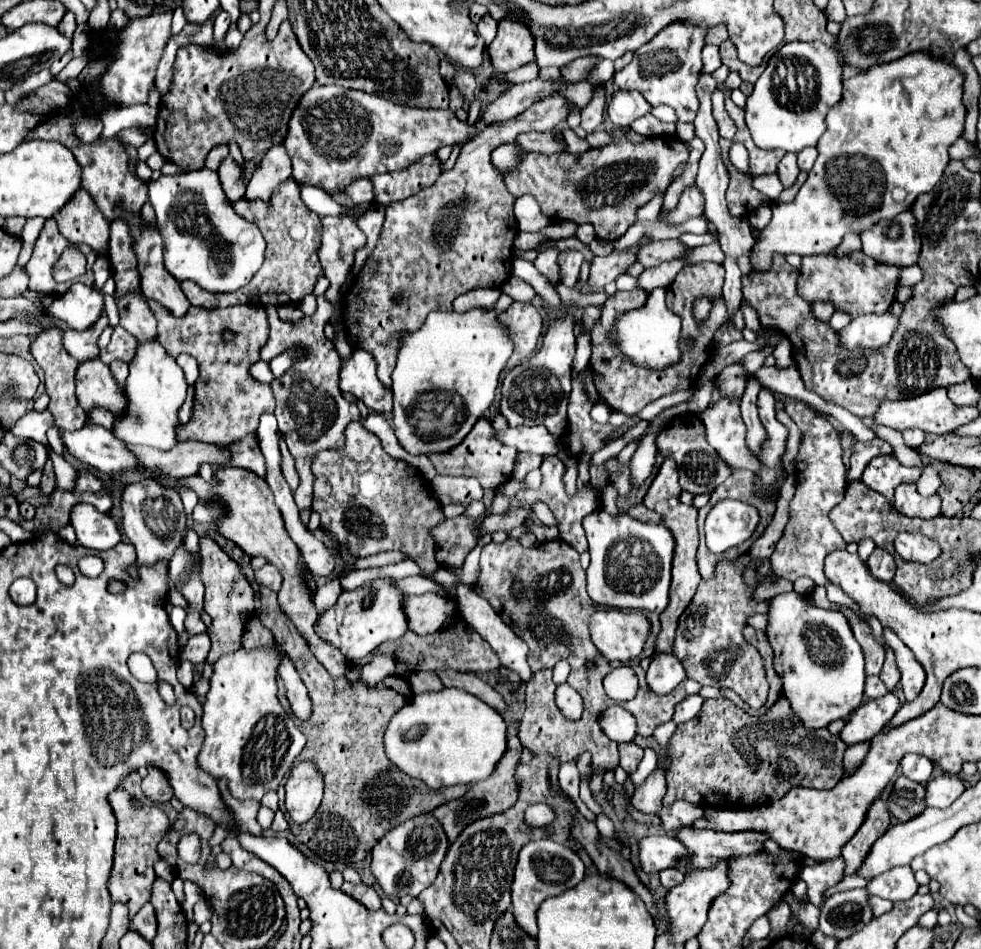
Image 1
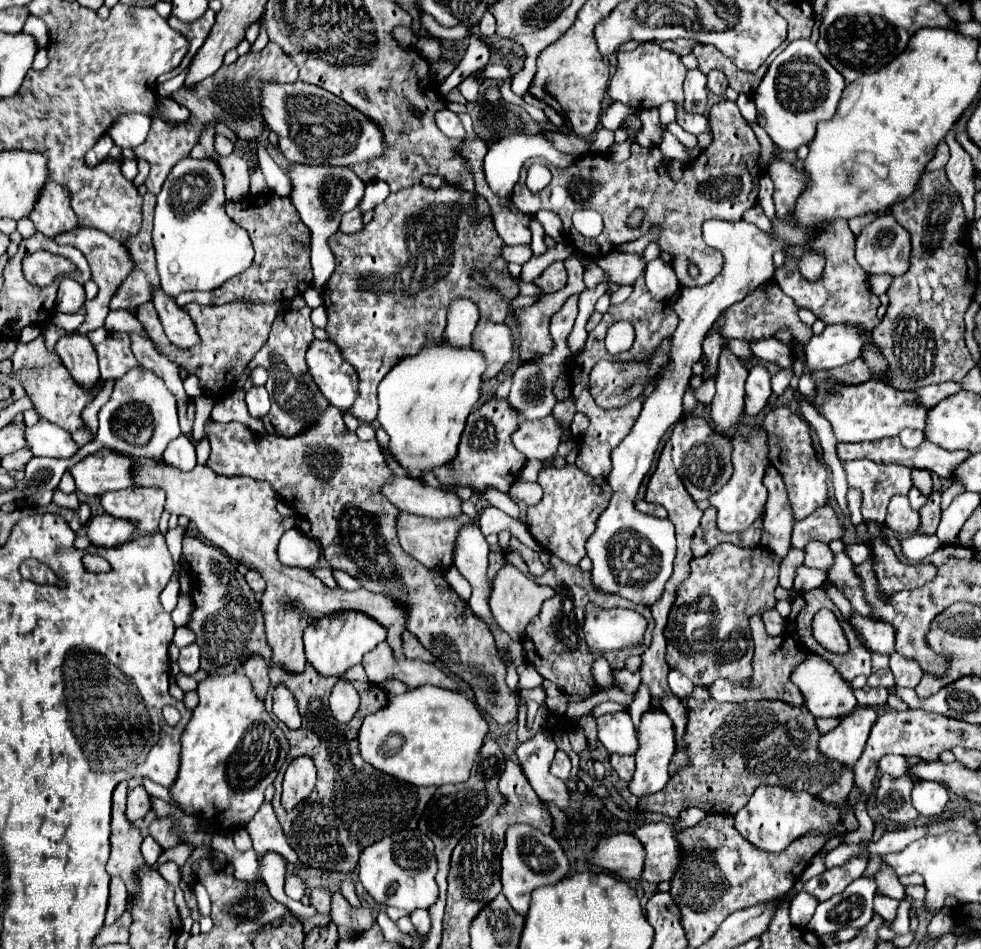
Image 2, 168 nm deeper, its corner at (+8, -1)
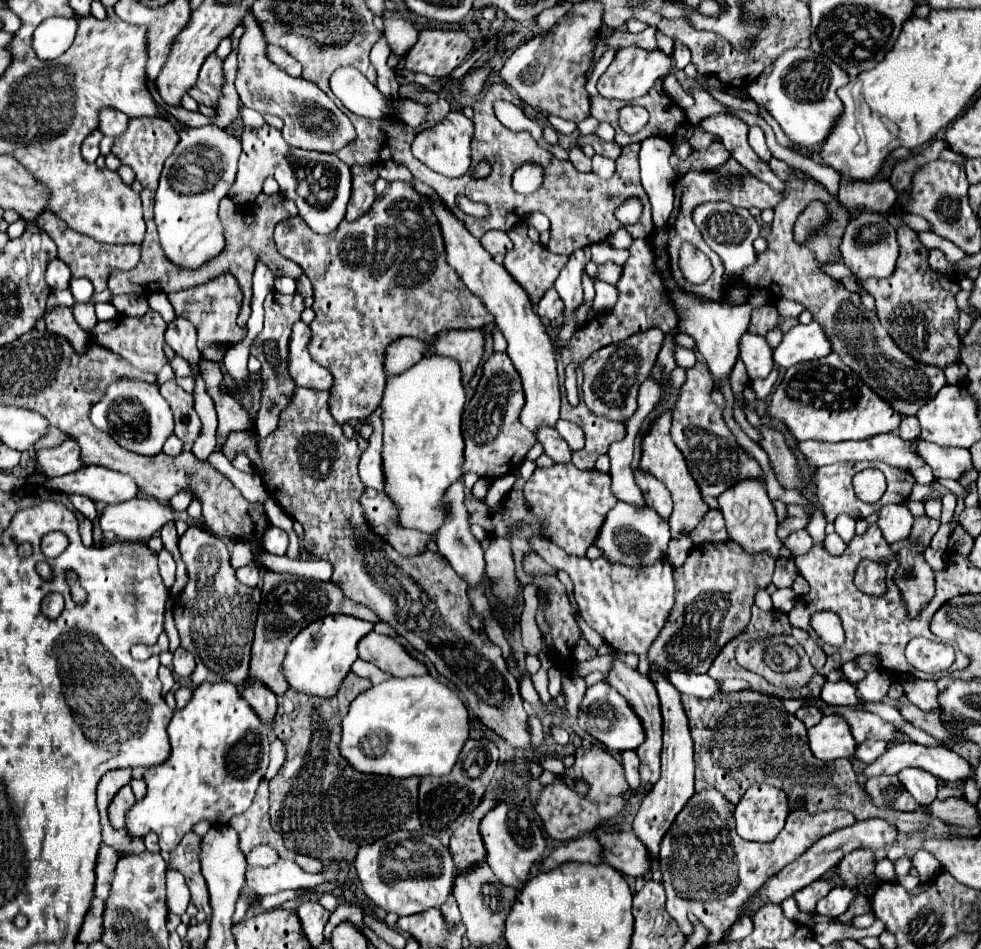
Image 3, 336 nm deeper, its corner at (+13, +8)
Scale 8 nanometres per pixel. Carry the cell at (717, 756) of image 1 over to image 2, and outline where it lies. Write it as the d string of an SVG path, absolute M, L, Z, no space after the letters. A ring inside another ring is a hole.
M712 698L708 700L692 700L688 704L688 724L686 724L686 754L690 756L688 766L680 768L672 774L670 782L662 788L662 792L646 798L644 808L662 810L660 814L676 818L682 810L696 806L708 814L736 814L746 806L754 790L762 784L782 786L790 790L806 790L818 796L826 786L838 780L838 770L842 764L836 760L818 760L818 738L820 732L816 728L814 716L806 708L790 706L782 700L760 700L760 702L742 702L742 704L722 704Z

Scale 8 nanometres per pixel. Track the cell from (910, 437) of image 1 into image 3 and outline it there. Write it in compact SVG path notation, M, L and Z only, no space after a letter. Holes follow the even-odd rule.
M905 417L905 419L901 421L899 435L901 435L901 439L905 439L905 441L917 439L917 437L919 437L919 423L917 423L917 419L915 419L915 417Z

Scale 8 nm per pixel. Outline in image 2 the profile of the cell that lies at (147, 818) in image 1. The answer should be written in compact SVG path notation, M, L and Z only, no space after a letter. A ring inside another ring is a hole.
M120 782L114 788L112 834L110 834L112 854L106 870L110 876L120 876L128 888L128 894L134 896L134 892L138 892L136 872L138 868L146 866L146 862L140 854L140 844L144 840L142 832L130 820L126 820L126 792L128 792L126 782Z

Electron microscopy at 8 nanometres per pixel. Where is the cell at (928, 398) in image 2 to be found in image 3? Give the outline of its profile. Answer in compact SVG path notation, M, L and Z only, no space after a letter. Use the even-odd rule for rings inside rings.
M791 177L785 181L783 201L775 207L775 219L771 231L767 235L767 251L757 253L757 263L743 271L743 279L753 287L765 287L773 291L777 297L785 297L801 303L805 309L813 313L813 321L821 323L833 351L841 357L841 361L851 367L873 393L891 403L895 411L901 411L903 417L915 415L919 407L929 403L937 391L947 385L943 369L929 367L909 359L889 337L885 327L881 327L877 313L865 309L861 297L857 293L849 293L839 281L827 277L819 267L825 261L839 261L839 241L849 223L849 215L841 209L839 199L831 197L823 185L815 179L801 181ZM811 201L821 201L827 207L829 219L823 227L813 231L805 243L795 243L793 239L793 223L805 211Z

